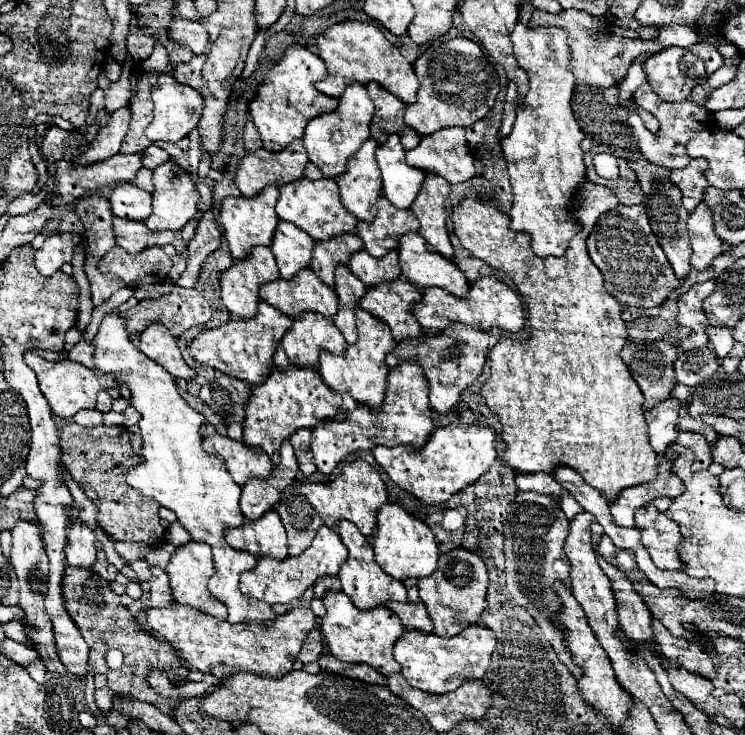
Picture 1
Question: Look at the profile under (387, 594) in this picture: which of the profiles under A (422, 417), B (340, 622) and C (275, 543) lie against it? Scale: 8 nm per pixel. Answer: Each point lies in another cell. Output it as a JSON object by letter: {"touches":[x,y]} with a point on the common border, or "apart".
{"A":"apart","B":{"touches":[356,605]},"C":"apart"}

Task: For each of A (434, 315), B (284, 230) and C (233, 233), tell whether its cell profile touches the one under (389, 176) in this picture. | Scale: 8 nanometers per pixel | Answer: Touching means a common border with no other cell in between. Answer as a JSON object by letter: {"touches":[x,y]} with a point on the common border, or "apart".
{"A":"apart","B":"apart","C":"apart"}

